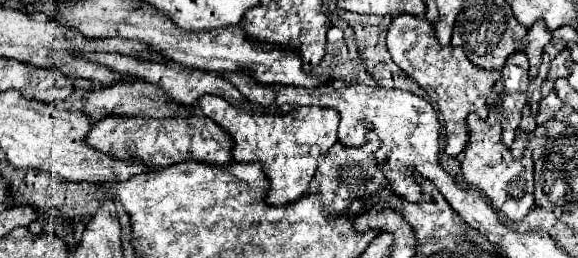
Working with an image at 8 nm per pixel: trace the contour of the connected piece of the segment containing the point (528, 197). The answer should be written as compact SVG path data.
M475 115L467 117L469 141L461 153L461 173L465 183L483 191L491 207L503 213L513 223L519 223L533 209L533 161L531 151L527 149L523 159L515 161L511 151L501 143L501 129L497 125L485 125Z

